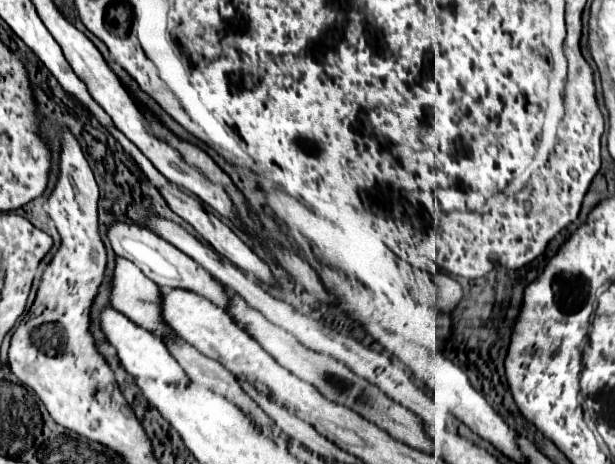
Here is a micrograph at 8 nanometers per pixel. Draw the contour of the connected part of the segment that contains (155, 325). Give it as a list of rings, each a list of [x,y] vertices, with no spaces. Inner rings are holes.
[[[116,256],[116,268],[114,268],[114,276],[112,276],[112,284],[110,284],[110,304],[122,312],[124,316],[128,316],[132,322],[136,322],[138,326],[150,330],[152,334],[162,336],[164,330],[164,320],[160,316],[160,288],[142,274],[142,270],[132,264],[126,258]]]

